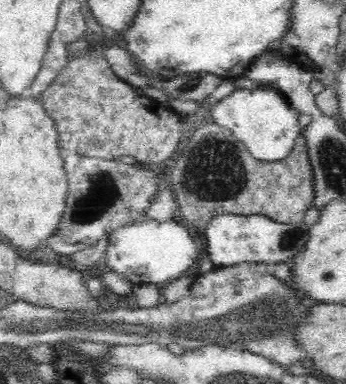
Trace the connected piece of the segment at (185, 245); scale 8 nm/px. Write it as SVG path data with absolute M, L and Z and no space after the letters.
M145 219L143 222L118 228L108 238L104 259L110 270L124 276L133 285L174 282L198 261L196 242L188 236L188 230L175 220L157 222Z

